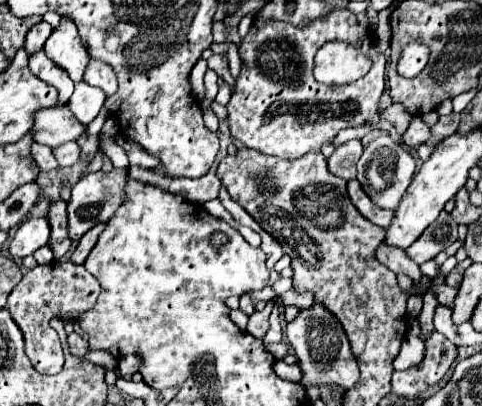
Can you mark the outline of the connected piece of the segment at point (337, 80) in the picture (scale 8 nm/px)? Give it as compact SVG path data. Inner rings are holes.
M327 42L315 56L315 80L327 86L349 84L365 76L371 68L371 60L357 48L343 42Z

